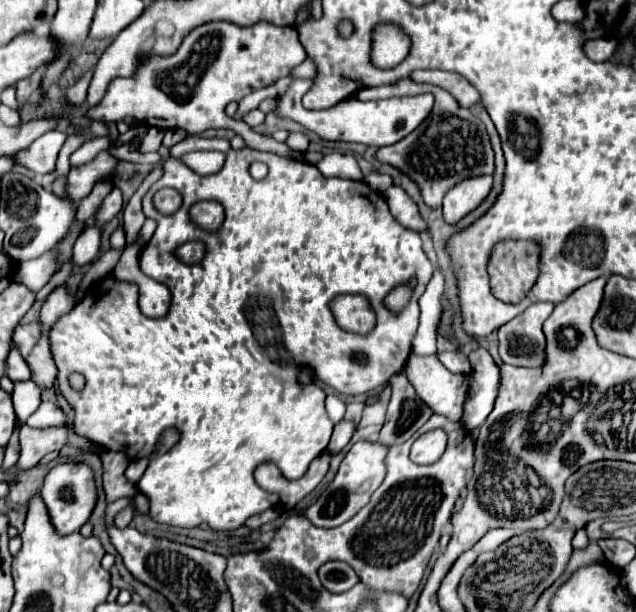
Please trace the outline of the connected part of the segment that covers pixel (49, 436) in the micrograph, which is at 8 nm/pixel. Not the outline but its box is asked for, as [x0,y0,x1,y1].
[18,424,94,470]

